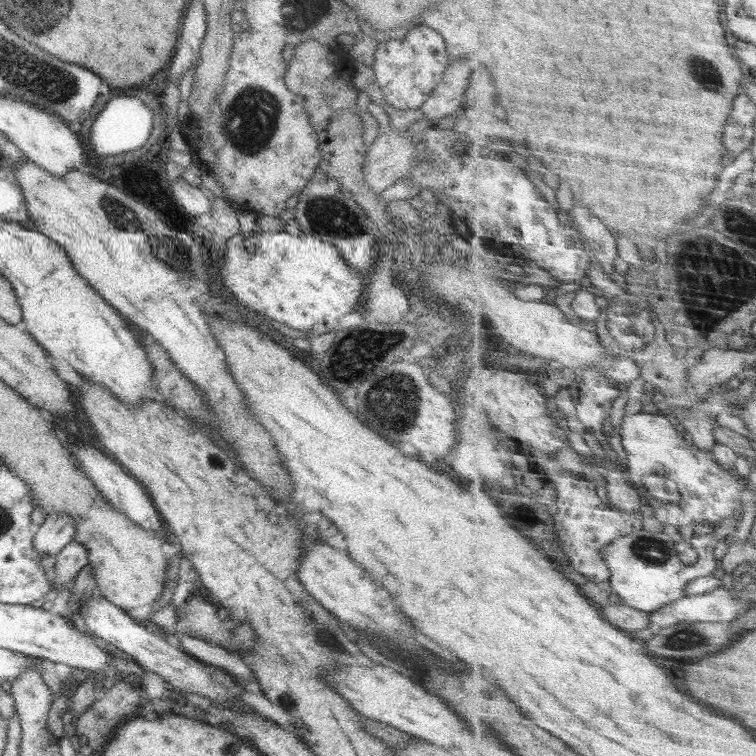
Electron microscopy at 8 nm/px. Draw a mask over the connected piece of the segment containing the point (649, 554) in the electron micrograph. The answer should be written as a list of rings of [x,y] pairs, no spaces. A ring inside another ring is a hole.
[[[726,519],[718,527],[715,526],[712,533],[690,538],[690,543],[698,550],[698,556],[700,556],[700,560],[693,565],[686,564],[682,560],[676,549],[677,542],[672,536],[662,531],[642,529],[640,532],[622,536],[605,550],[606,560],[609,561],[613,572],[610,582],[613,592],[618,594],[623,602],[649,613],[658,612],[660,608],[666,608],[686,598],[688,594],[686,590],[696,578],[716,572],[716,556],[713,550],[719,540],[725,539],[740,524],[739,520]]]

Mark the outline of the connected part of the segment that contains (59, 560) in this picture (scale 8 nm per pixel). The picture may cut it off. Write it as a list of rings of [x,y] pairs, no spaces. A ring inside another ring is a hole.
[[[70,541],[53,557],[56,558],[56,562],[54,565],[54,579],[51,580],[51,590],[58,594],[62,592],[64,585],[71,585],[78,572],[88,565],[88,550],[82,543]]]

